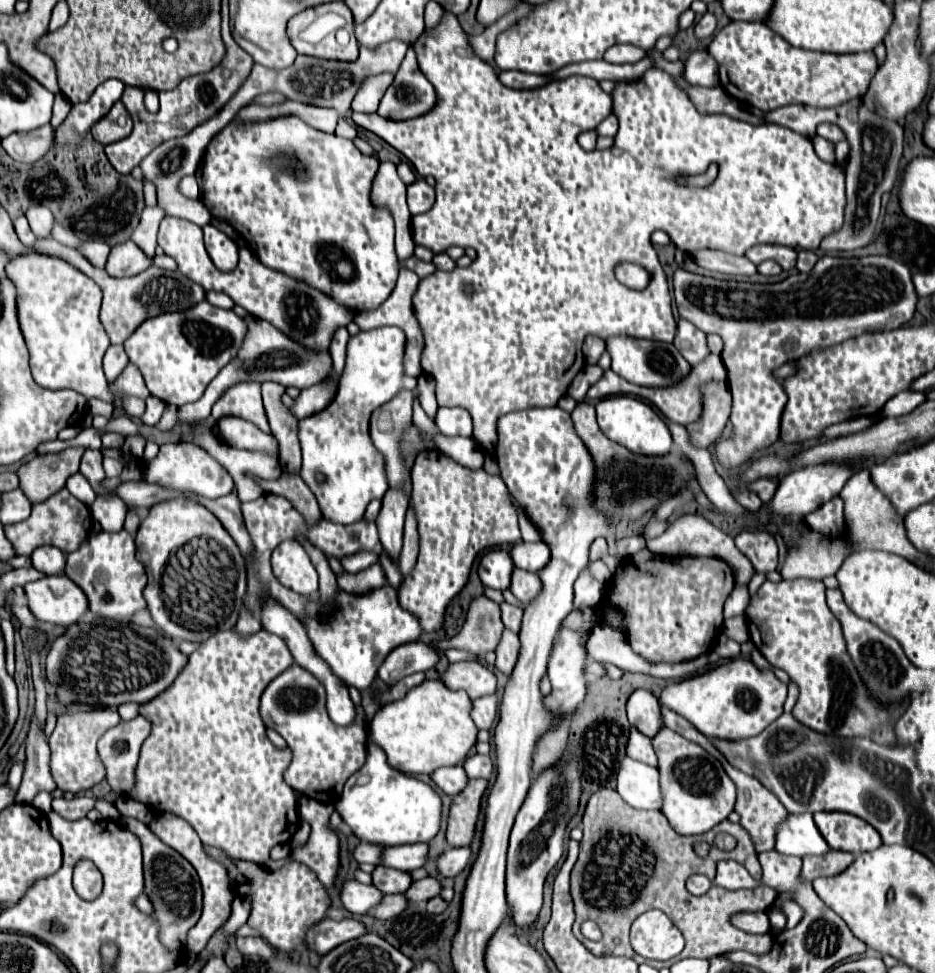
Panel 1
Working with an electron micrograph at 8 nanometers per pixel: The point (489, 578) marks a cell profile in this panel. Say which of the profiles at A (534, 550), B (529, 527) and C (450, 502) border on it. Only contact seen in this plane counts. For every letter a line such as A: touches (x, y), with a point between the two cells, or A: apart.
A: touches (512, 561)
B: apart
C: touches (489, 549)

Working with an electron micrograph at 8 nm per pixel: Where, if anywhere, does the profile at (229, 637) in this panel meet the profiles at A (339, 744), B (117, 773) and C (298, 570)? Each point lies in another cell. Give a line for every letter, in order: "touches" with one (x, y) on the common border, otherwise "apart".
A: touches (263, 692)
B: touches (140, 749)
C: apart

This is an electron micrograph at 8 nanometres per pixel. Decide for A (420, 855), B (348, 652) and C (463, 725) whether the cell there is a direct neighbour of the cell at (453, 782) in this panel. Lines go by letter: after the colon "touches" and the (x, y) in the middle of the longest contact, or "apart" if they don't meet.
A: apart
B: apart
C: touches (445, 766)

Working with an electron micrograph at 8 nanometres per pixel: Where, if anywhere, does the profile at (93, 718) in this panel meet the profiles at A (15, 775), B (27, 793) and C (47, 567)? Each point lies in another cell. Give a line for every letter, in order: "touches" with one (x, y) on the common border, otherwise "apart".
A: apart
B: touches (50, 763)
C: apart

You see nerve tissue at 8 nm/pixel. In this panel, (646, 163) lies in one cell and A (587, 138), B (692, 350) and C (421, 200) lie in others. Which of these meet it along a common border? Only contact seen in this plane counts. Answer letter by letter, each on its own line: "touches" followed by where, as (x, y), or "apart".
A: touches (580, 144)
B: touches (676, 332)
C: touches (432, 205)

